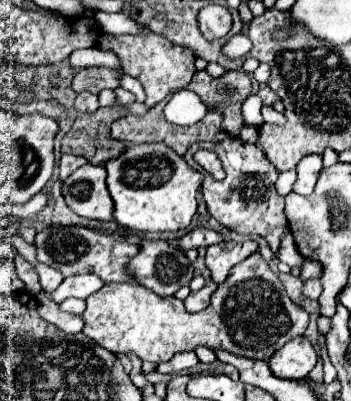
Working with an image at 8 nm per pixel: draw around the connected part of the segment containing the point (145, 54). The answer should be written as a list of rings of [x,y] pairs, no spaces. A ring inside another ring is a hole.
[[[156,33],[120,35],[120,37],[106,35],[104,41],[100,43],[100,49],[112,49],[120,57],[124,73],[136,77],[142,83],[142,87],[146,91],[146,101],[144,101],[146,107],[154,107],[156,103],[160,103],[172,91],[188,87],[192,75],[196,73],[194,53],[190,49],[186,49],[186,47],[170,43],[166,37],[156,35]]]

